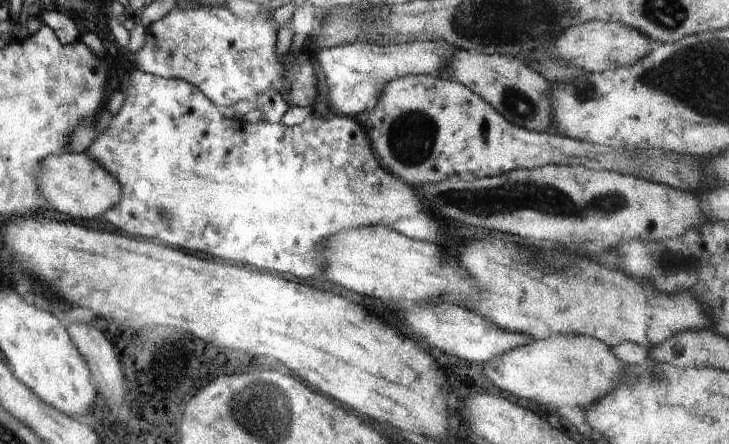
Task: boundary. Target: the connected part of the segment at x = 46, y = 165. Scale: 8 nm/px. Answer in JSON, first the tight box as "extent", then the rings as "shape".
{"extent":[39,153,121,218],"shape":[[[62,153],[48,156],[41,162],[39,188],[50,208],[72,218],[100,218],[108,208],[121,199],[121,184],[96,159],[88,153]]]}

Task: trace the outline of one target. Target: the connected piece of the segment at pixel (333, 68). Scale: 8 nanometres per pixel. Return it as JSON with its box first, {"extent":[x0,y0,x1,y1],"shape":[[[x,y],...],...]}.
{"extent":[312,41,455,118],"shape":[[[361,41],[346,43],[335,48],[322,49],[312,56],[315,66],[320,74],[321,86],[327,90],[329,102],[338,112],[346,114],[347,117],[356,118],[357,114],[372,112],[378,104],[383,88],[394,79],[406,75],[430,75],[432,77],[448,76],[447,67],[449,61],[455,55],[455,50],[451,44],[439,41],[410,41],[407,43],[391,42],[390,44],[379,44],[371,41]]]}

